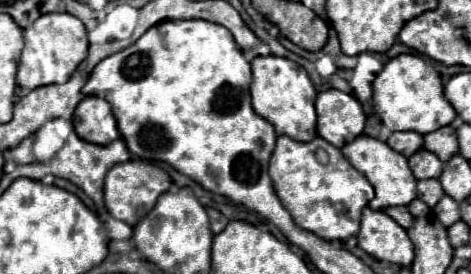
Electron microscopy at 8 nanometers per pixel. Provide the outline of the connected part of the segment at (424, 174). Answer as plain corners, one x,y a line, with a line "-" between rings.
418,150
416,154
412,154
408,158
410,170
414,172
416,180
424,180
424,178
438,178
442,174
442,162
438,160
436,154
428,152
428,150

